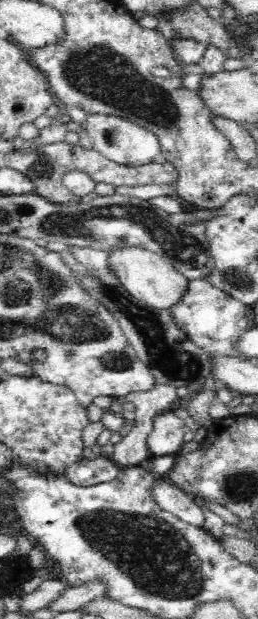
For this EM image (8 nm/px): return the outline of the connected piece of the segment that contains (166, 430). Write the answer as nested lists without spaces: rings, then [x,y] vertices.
[[[170,408],[169,412],[161,413],[154,419],[152,432],[147,439],[147,446],[154,456],[179,454],[182,450],[183,436],[188,429],[173,411],[174,408]]]

